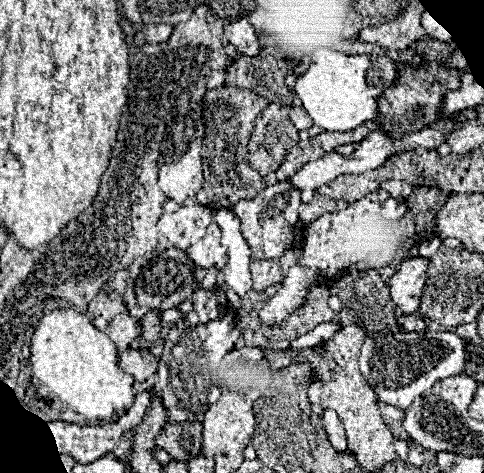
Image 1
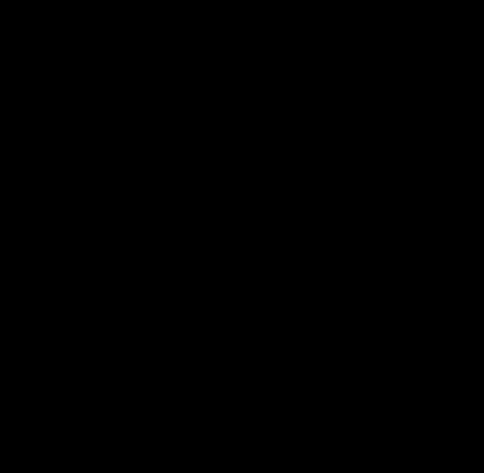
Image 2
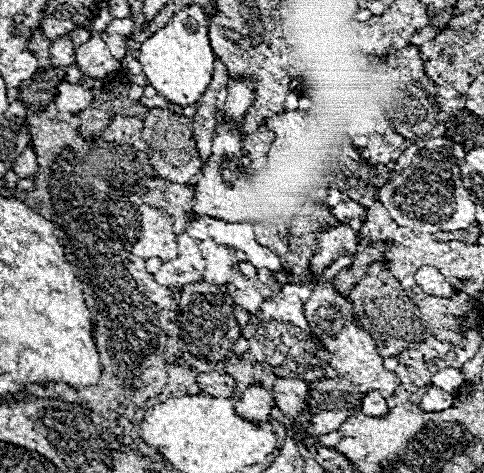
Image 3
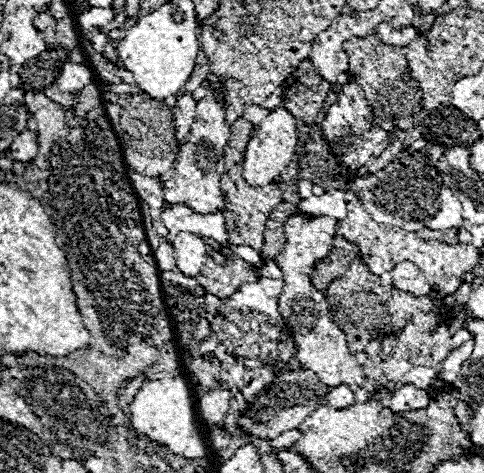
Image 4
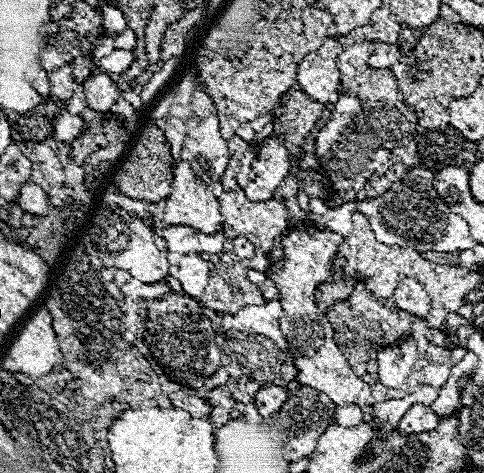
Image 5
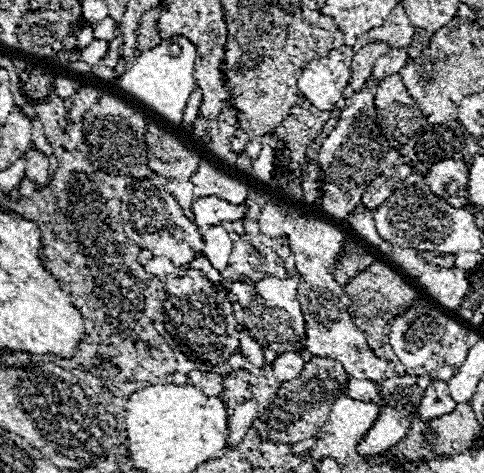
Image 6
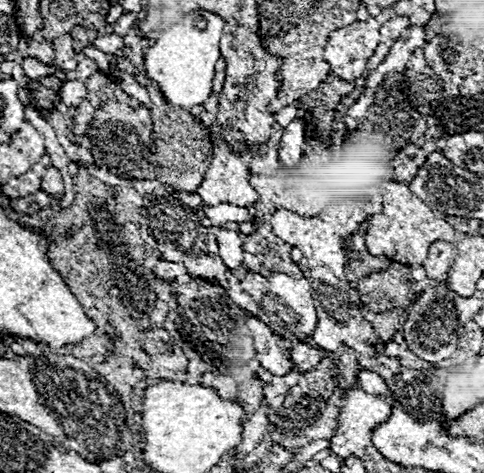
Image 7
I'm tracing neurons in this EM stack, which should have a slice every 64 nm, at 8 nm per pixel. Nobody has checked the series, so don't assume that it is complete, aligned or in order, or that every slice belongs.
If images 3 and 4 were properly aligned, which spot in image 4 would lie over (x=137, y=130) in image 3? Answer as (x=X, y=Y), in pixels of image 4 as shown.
(x=119, y=117)

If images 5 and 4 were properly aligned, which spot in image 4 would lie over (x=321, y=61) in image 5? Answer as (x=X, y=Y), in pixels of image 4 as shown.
(x=328, y=43)

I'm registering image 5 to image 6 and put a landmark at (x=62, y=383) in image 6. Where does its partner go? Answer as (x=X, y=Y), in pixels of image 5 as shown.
(x=32, y=395)

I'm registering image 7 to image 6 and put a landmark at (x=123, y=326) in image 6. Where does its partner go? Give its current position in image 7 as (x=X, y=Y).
(x=142, y=326)

